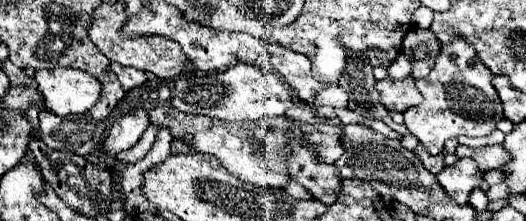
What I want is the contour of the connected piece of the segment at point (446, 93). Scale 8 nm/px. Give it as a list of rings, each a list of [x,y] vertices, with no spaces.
[[[453,38],[449,46],[443,46],[431,74],[417,80],[419,92],[425,100],[419,106],[403,112],[407,130],[425,146],[431,156],[443,150],[443,142],[455,136],[487,136],[495,130],[495,124],[503,118],[501,100],[491,84],[491,70],[477,58],[473,46],[465,38]]]

